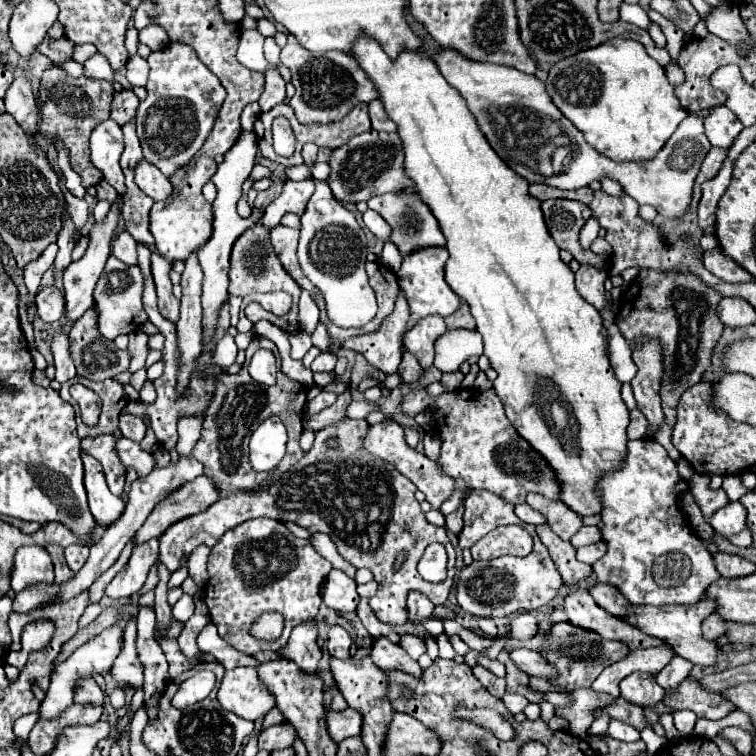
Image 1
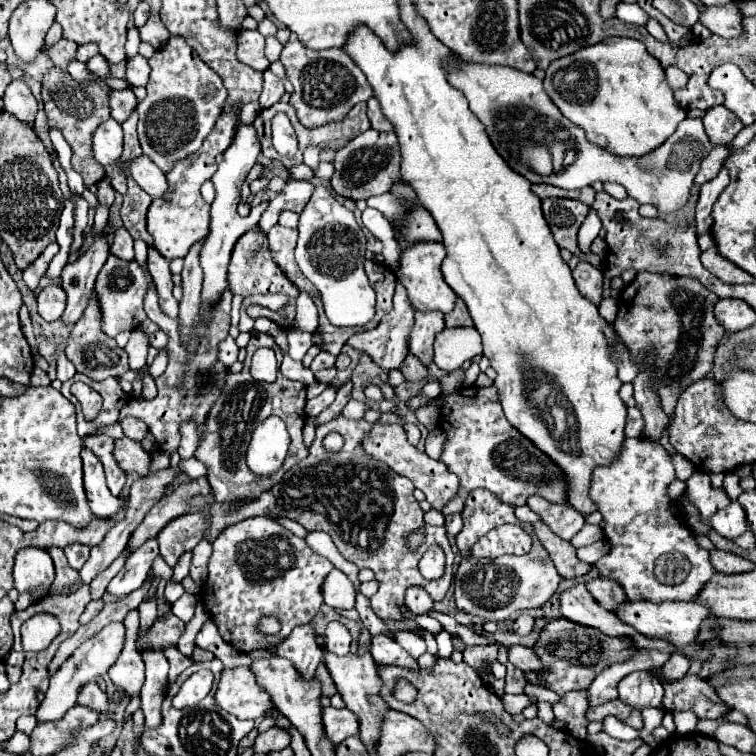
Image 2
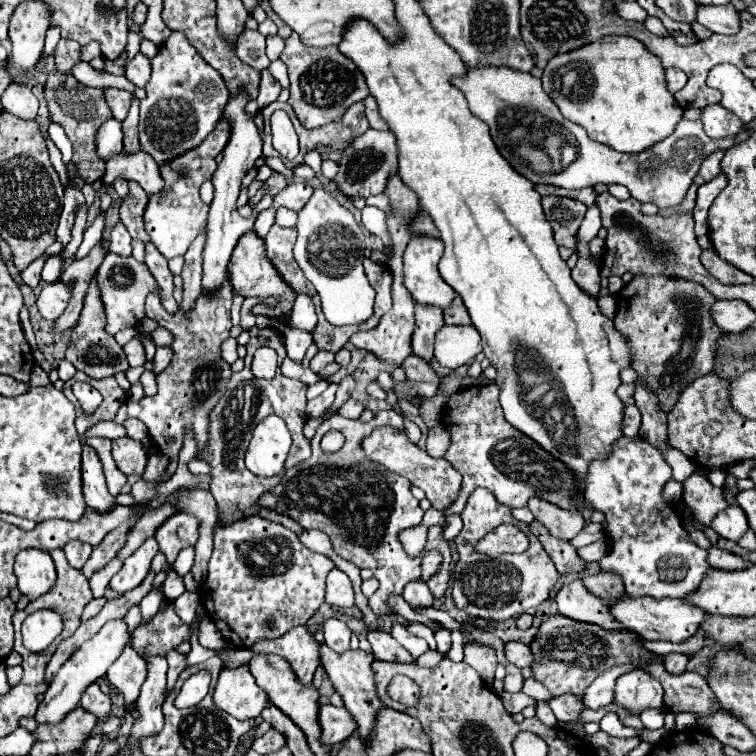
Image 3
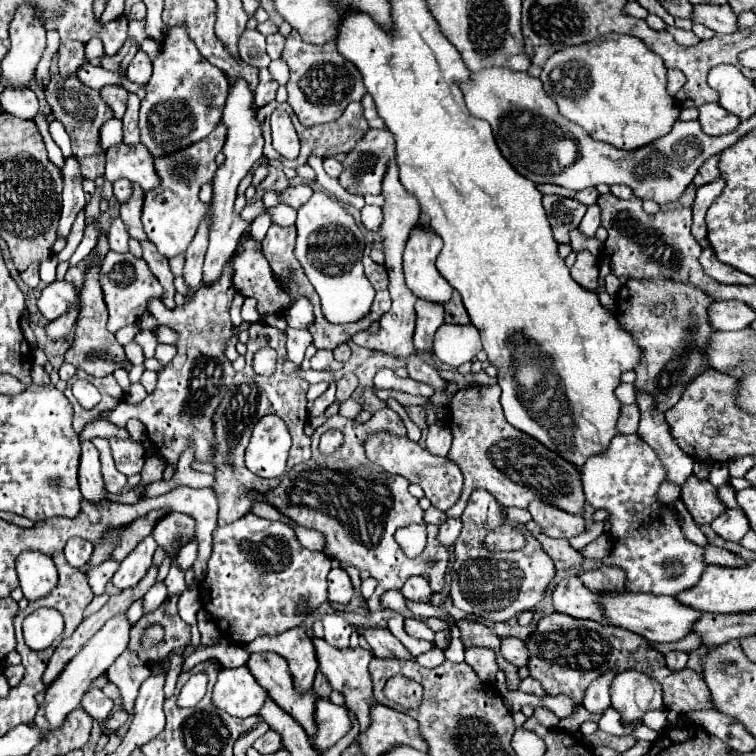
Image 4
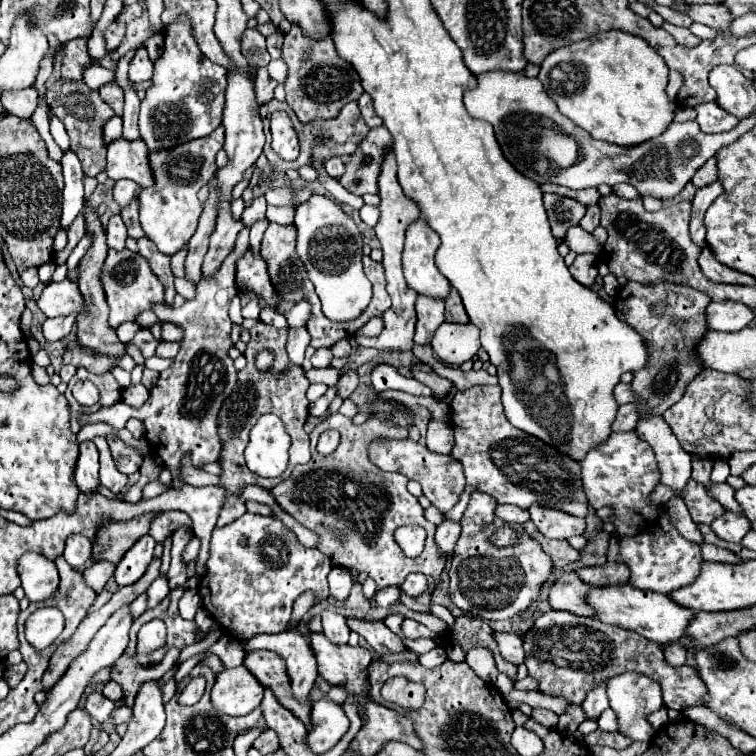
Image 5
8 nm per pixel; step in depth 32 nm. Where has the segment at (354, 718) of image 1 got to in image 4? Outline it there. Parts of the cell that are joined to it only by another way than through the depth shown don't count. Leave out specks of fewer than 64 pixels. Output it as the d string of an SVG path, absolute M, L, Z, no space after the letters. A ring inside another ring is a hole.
M318 700L316 702L316 714L314 716L316 716L316 724L318 724L314 744L322 752L328 750L330 746L334 746L352 728L348 710L344 706L336 706L328 700Z

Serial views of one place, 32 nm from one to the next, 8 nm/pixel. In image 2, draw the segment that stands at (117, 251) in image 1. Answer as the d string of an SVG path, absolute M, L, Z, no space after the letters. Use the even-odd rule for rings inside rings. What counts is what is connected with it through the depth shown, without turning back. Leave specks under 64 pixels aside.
M120 228L114 232L110 252L122 260L134 260L134 238L128 234L126 228Z

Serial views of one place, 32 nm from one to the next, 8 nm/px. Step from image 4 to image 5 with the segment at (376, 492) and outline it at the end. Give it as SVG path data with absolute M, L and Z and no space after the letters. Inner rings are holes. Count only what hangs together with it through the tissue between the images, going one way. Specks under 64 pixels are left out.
M340 413L332 414L318 424L310 436L311 458L308 464L294 466L292 474L272 488L276 504L296 518L302 526L320 536L318 550L344 568L354 568L358 572L368 572L377 584L376 592L388 586L402 586L410 572L422 572L440 586L440 576L446 566L446 556L438 552L434 544L434 524L424 518L424 510L408 490L408 478L396 472L384 472L370 462L366 446L377 439L406 439L408 430L390 422L390 414L376 414L362 426L354 426L352 420ZM325 430L338 430L341 440L334 452L322 456L316 452L318 436ZM350 510L350 516L348 516ZM366 524L366 534L364 534ZM408 524L420 524L426 528L428 538L422 556L408 558L394 540L394 530ZM340 534L340 536L336 536Z

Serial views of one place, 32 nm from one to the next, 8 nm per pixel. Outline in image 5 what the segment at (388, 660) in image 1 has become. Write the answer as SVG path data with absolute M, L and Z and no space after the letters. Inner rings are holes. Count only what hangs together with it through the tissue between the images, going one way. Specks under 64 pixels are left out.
M348 620L348 626L352 632L360 634L362 638L366 638L366 642L372 646L372 650L378 656L386 656L392 652L404 652L404 644L402 640L390 632L382 622L362 622L362 620Z

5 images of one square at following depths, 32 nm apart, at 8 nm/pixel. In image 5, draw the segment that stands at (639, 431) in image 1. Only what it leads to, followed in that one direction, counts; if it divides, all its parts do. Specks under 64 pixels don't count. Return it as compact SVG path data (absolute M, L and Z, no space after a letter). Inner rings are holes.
M626 404L618 408L618 416L612 428L616 432L630 432L630 430L636 430L636 424L638 424L638 408L636 404Z

